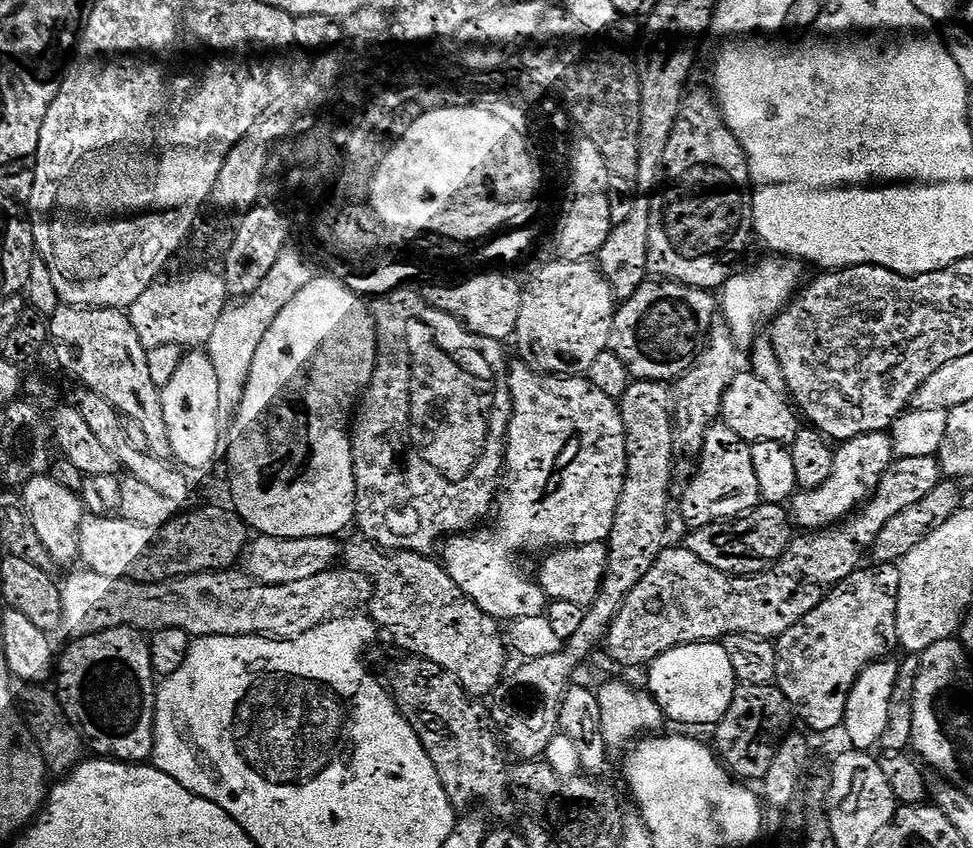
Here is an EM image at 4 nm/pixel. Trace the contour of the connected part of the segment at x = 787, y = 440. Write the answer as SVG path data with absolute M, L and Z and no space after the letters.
M745 370L732 379L732 385L724 396L723 423L736 431L749 444L758 442L778 442L791 445L802 429L802 422L796 417L788 400L776 389L777 385L770 380L763 380L755 372Z

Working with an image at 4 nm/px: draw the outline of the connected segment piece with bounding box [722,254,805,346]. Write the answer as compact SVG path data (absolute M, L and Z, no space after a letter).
M780 254L771 258L773 260L764 260L757 268L752 268L741 276L740 273L733 275L722 288L724 312L728 315L727 323L730 325L731 334L744 346L751 345L757 339L756 331L760 324L771 321L796 296L802 284L800 279L804 276L805 265L799 259L785 258Z

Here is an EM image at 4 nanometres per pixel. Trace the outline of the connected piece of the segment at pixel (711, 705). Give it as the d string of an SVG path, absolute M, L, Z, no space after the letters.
M720 642L683 644L666 650L666 654L647 665L646 672L651 699L667 719L669 716L680 724L719 724L738 687L731 656Z

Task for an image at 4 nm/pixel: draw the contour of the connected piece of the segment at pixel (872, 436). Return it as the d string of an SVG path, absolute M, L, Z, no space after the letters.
M887 431L867 432L852 440L843 441L835 451L833 472L826 482L816 489L797 491L794 497L797 508L797 512L794 512L795 519L799 523L801 520L808 530L816 530L821 527L820 520L830 519L832 512L836 518L852 515L876 495L876 488L882 482L888 467L892 465L893 459L892 437Z

